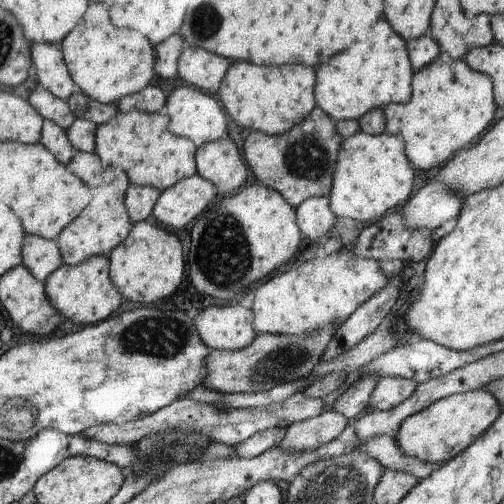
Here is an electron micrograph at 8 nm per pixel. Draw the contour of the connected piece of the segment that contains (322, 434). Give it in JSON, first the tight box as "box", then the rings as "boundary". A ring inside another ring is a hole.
{"box":[277,409,351,453],"boundary":[[[329,409],[318,416],[289,424],[283,439],[277,445],[286,453],[313,451],[333,441],[351,421]]]}

